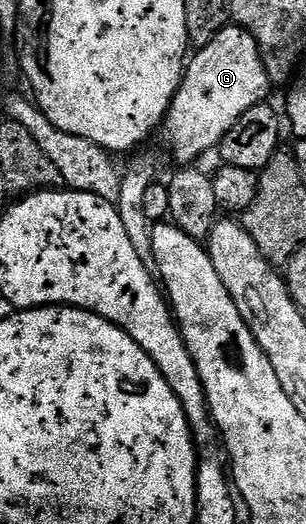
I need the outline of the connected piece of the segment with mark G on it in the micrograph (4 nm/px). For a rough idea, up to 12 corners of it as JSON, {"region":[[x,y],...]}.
{"region":[[258,44],[199,47],[162,123],[180,164],[215,151],[270,89]]}

